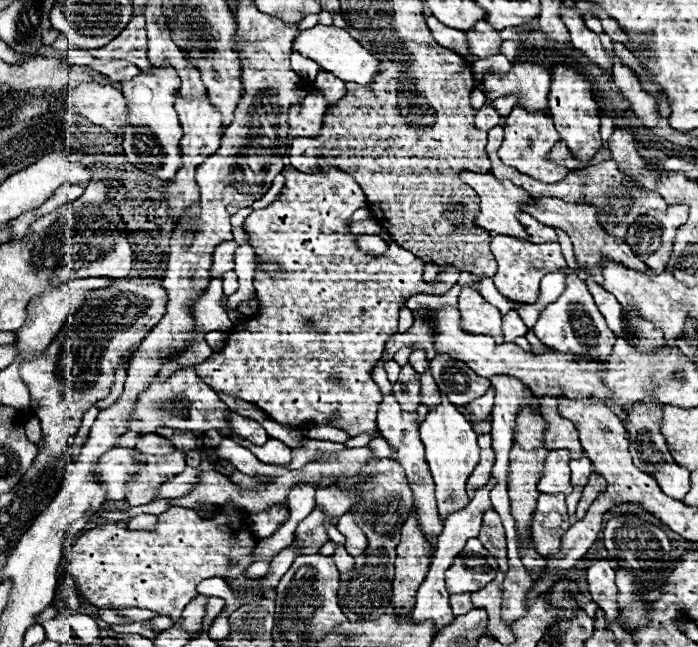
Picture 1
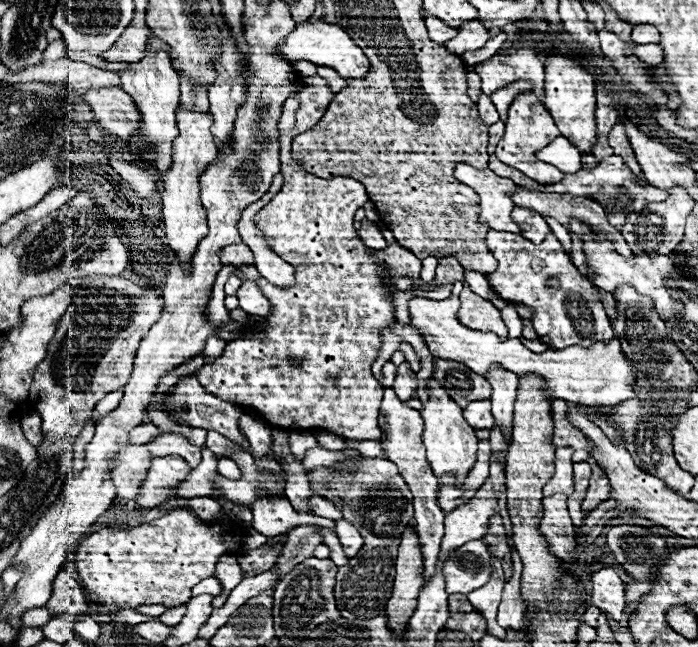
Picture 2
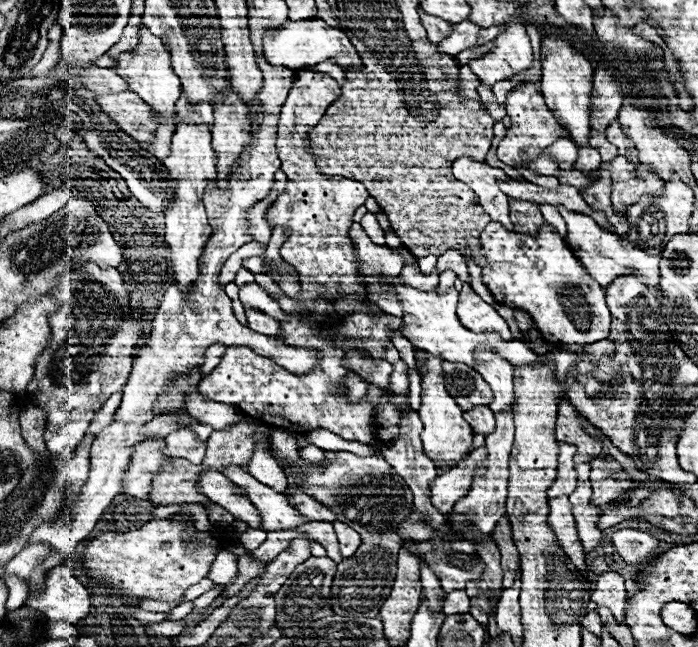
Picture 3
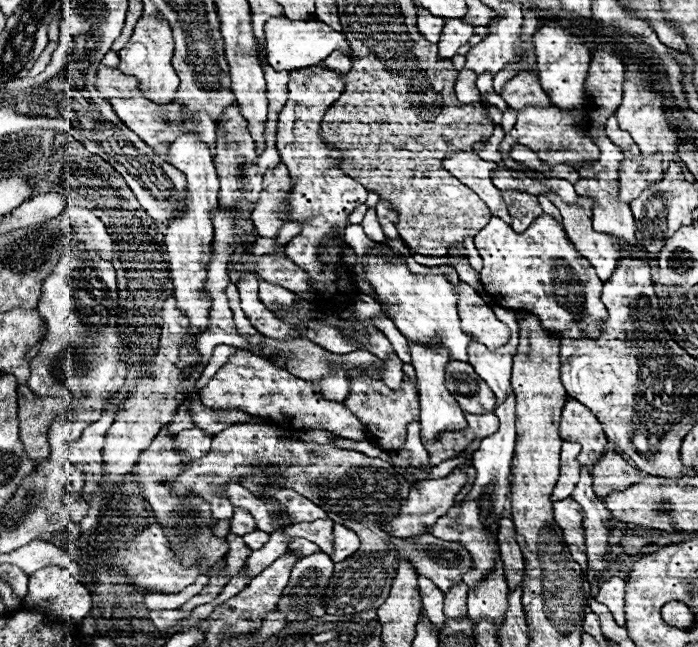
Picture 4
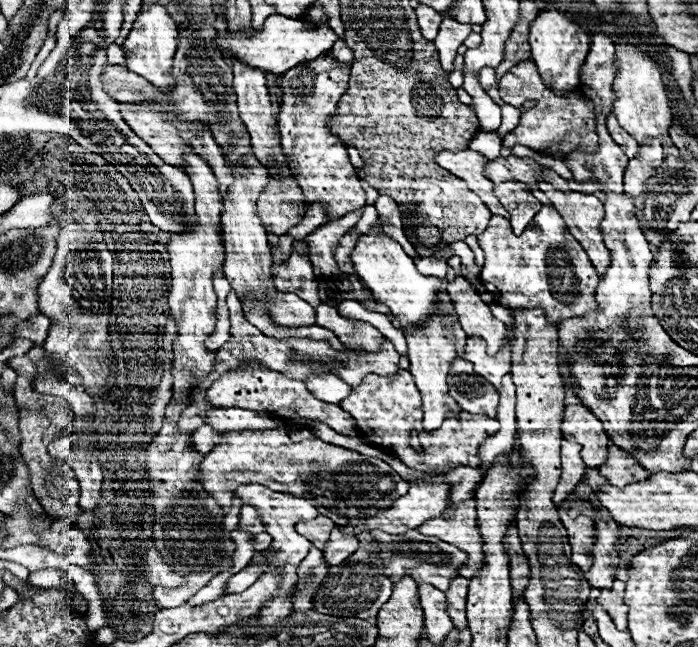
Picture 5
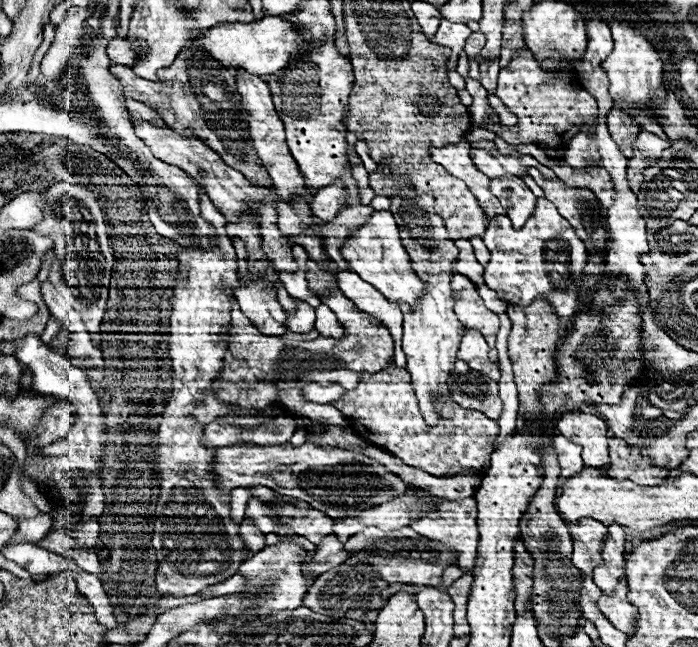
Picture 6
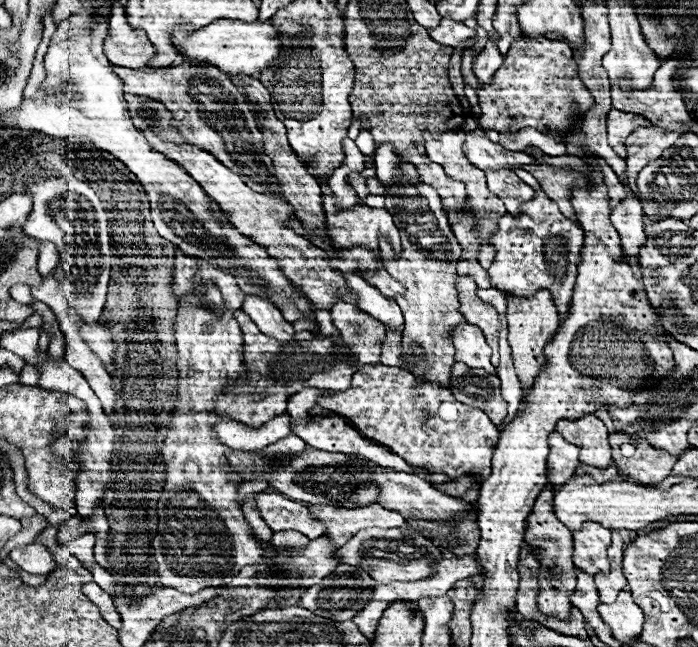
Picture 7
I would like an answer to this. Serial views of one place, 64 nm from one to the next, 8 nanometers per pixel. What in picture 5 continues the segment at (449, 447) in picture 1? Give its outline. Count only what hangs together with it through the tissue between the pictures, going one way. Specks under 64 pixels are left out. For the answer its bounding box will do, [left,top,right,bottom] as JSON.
[406,316,460,432]

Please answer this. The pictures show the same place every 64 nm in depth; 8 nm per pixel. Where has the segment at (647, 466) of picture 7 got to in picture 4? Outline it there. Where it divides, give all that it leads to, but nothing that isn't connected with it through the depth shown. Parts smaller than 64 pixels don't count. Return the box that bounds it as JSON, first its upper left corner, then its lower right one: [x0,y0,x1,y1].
[592,452,642,500]

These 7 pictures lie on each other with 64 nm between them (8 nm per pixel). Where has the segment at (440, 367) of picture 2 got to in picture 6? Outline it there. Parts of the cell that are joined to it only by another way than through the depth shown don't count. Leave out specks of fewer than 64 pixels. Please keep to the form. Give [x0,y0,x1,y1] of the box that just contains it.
[448,360,502,420]

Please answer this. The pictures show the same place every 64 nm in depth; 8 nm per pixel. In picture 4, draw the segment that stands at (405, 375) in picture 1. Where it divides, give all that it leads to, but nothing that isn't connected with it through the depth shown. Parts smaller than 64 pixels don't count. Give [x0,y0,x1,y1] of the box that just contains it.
[384,354,404,390]

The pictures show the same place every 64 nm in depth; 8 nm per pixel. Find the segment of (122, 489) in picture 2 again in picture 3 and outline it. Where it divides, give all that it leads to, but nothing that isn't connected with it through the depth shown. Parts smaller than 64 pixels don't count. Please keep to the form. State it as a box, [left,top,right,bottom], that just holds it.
[122,438,168,500]

